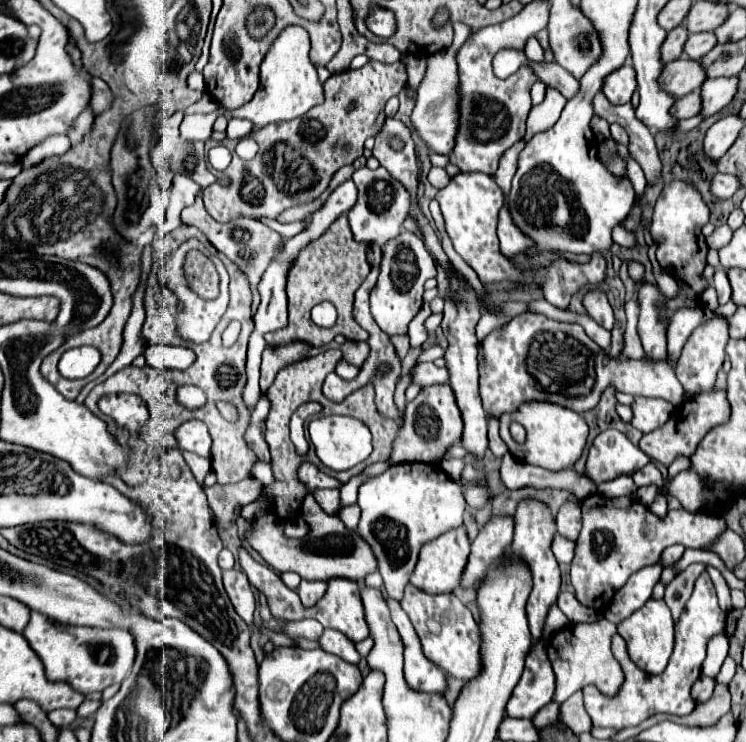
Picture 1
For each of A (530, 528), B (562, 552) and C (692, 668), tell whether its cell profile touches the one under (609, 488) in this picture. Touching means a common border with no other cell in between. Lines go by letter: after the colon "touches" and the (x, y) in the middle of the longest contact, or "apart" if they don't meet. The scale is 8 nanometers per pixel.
A: apart
B: apart
C: apart

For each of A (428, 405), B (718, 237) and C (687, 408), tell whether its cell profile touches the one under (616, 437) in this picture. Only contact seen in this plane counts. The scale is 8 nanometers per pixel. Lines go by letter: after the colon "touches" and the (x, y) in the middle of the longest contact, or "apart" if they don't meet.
A: apart
B: apart
C: touches (644, 452)

